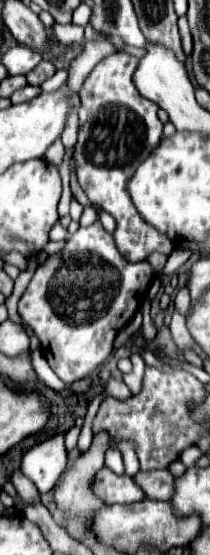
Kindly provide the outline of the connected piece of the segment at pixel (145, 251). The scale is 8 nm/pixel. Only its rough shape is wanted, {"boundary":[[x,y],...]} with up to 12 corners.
{"boundary":[[119,51],[79,95],[75,175],[131,263],[173,251],[127,191],[157,147],[157,103]]}

